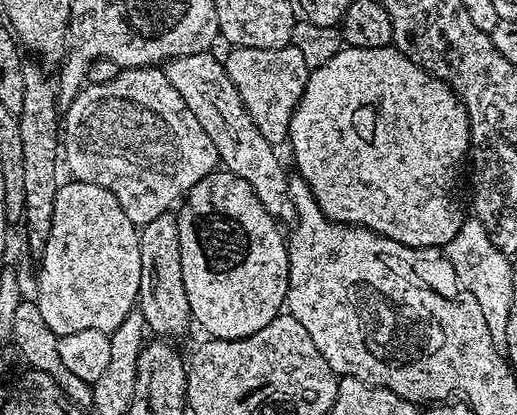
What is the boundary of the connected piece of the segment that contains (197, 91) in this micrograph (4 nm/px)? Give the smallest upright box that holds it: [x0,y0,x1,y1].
[162,51,295,225]

